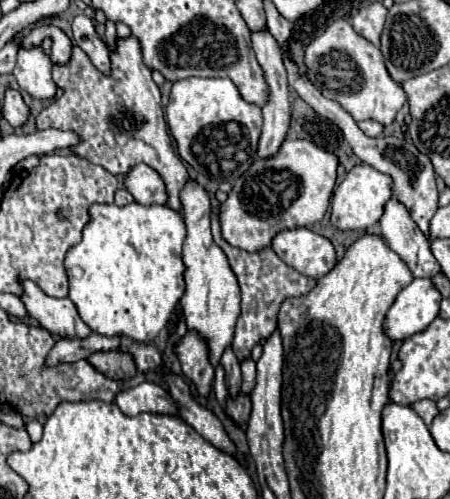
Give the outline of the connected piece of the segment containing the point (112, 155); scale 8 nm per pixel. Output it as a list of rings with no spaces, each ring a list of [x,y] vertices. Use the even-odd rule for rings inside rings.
[[[133,35],[123,39],[117,37],[115,49],[109,57],[111,73],[103,75],[91,63],[87,53],[79,45],[73,45],[69,61],[53,65],[53,81],[59,89],[63,89],[63,95],[35,117],[35,125],[37,129],[75,131],[79,135],[79,143],[69,147],[71,153],[105,167],[113,175],[127,175],[137,163],[153,167],[165,181],[169,193],[167,207],[181,211],[179,191],[189,175],[171,145],[161,107],[161,93],[151,77],[151,69],[143,63],[139,39]],[[105,131],[113,131],[115,147],[105,143]]]

